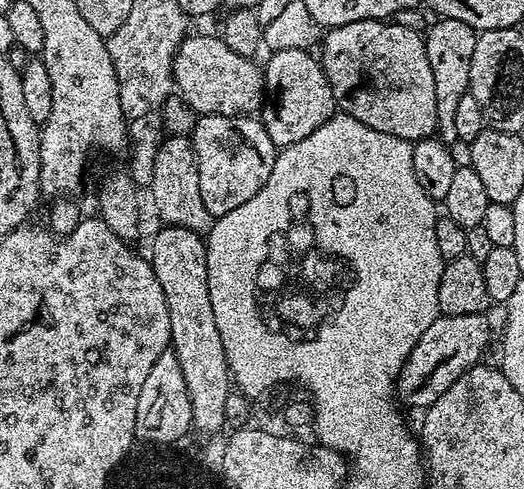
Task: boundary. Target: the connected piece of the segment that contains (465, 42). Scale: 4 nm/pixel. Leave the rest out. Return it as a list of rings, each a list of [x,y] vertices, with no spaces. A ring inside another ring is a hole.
[[[439,18],[425,30],[429,68],[433,68],[433,96],[437,96],[437,134],[448,144],[456,141],[453,115],[461,96],[469,92],[469,68],[478,39],[479,34],[472,26],[452,18]]]

